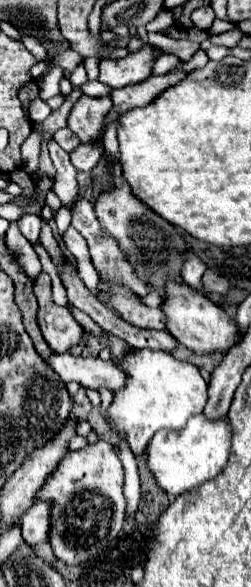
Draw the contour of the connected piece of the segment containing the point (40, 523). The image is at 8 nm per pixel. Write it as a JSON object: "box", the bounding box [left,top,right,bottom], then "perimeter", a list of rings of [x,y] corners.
{"box":[19,502,51,546],"perimeter":[[[35,502],[29,510],[23,512],[19,524],[21,524],[21,532],[23,532],[23,540],[29,546],[37,546],[41,542],[47,542],[47,528],[49,528],[49,520],[47,520],[47,512],[51,510],[51,504],[43,504],[43,502]]]}

